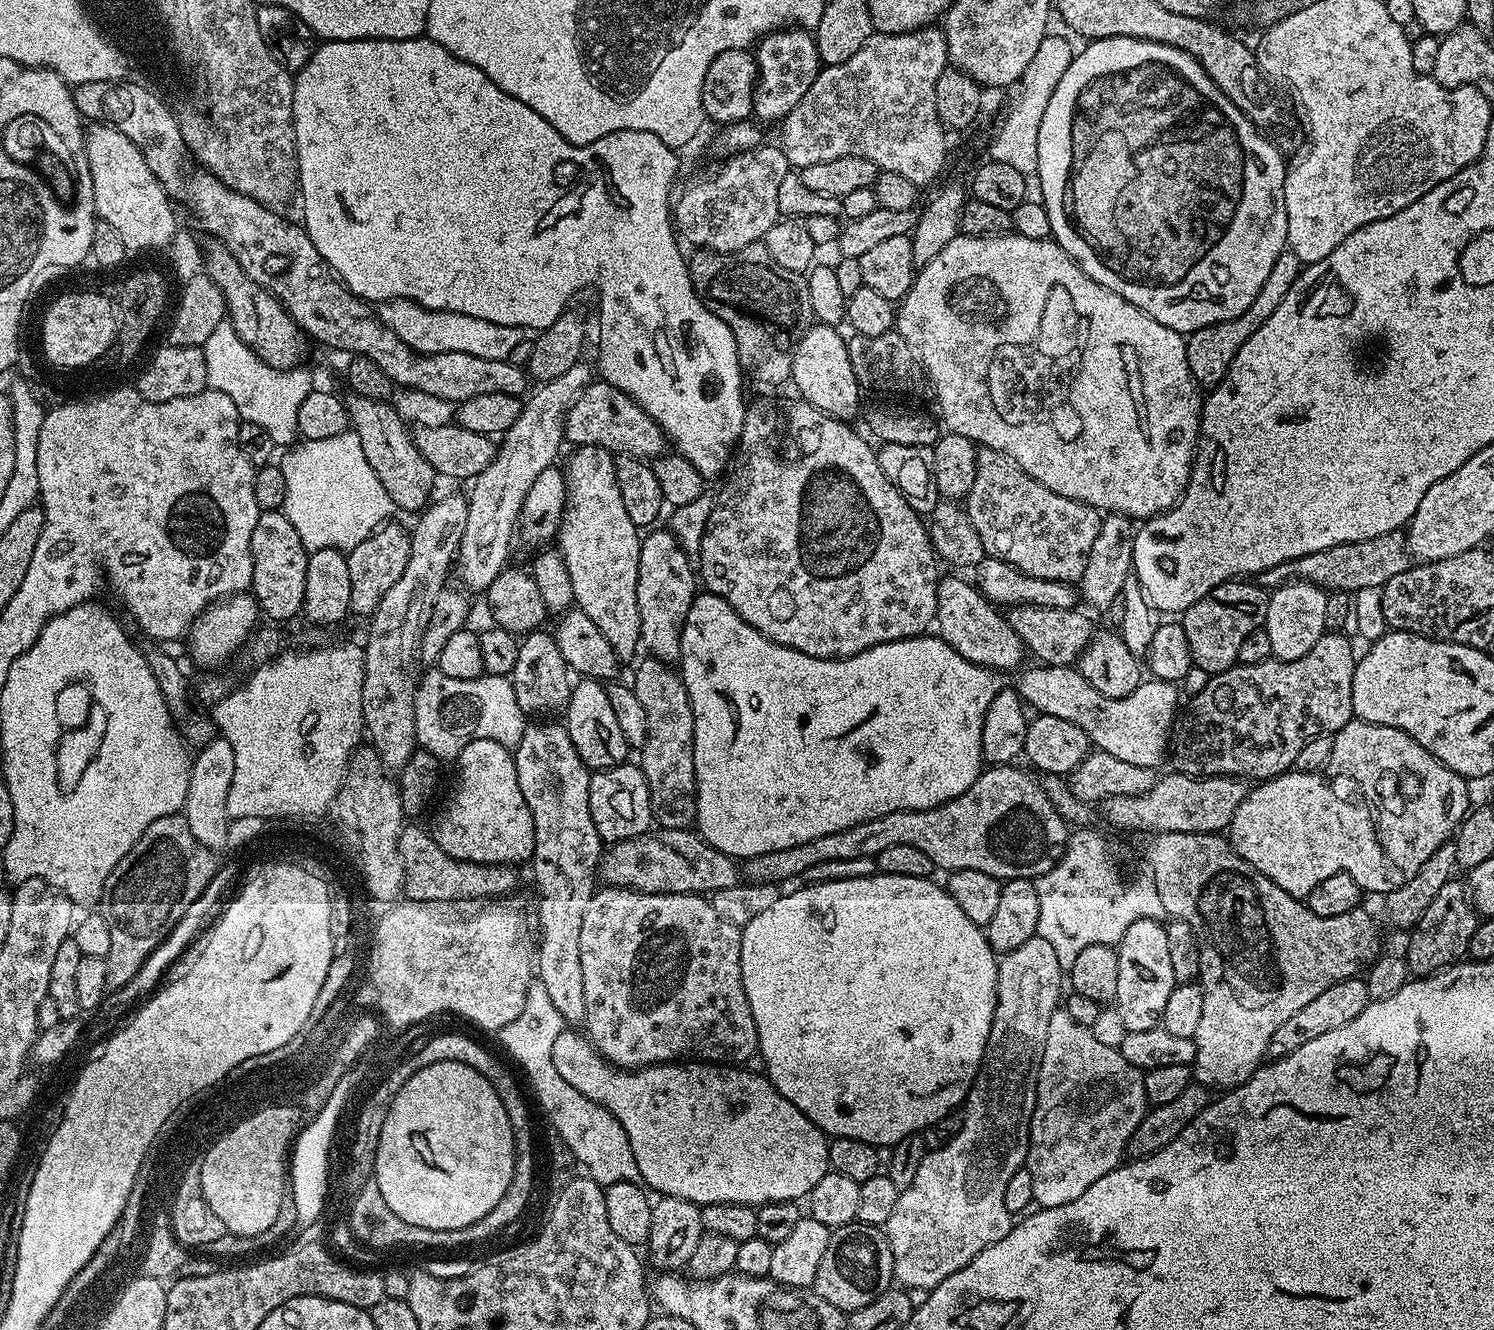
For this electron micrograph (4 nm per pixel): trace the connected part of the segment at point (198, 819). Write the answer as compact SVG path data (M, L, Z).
M213 737L193 757L187 800L182 812L190 822L190 830L200 842L213 852L219 852L228 842L228 824L231 817L227 810L228 794L234 780L236 758L231 739Z

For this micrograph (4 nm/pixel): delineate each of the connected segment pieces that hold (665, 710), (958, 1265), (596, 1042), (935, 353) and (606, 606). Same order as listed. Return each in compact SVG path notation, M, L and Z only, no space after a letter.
M644 658L636 668L636 677L630 680L638 702L646 706L648 719L648 737L643 748L639 749L638 766L644 771L644 777L650 789L650 802L655 823L660 828L691 829L696 822L696 775L694 774L694 714L690 706L688 691L675 667L655 658Z
M1038 934L1026 938L1018 950L1010 950L999 957L994 1022L990 1026L984 1060L962 1105L962 1130L958 1130L955 1138L938 1150L925 1151L922 1166L918 1166L918 1175L910 1186L902 1189L898 1206L894 1206L886 1225L888 1245L892 1251L892 1274L897 1285L908 1290L936 1288L950 1278L950 1274L962 1270L962 1266L982 1254L986 1246L994 1246L994 1242L1006 1238L1012 1229L1014 1216L1006 1210L1002 1197L1006 1195L1010 1178L1025 1167L1028 1158L1028 1133L1032 1130L1042 1050L1046 1050L1046 1026L1050 1026L1050 1018L1062 1004L1060 975L1062 969L1058 954L1054 954L1054 946Z
M611 886L593 891L590 906L586 906L586 915L582 918L582 938L578 938L578 946L582 950L582 986L586 989L586 1014L582 1028L597 1052L620 1070L639 1070L651 1064L676 1062L681 1058L695 1058L700 1062L725 1066L747 1065L750 1054L758 1050L758 1034L754 1026L754 1014L750 1014L750 1002L742 986L740 934L741 929L737 925L726 922L726 918L718 918L711 899L695 892L635 892L632 888Z
M961 234L954 237L946 250L939 252L930 263L917 271L916 281L910 286L907 296L899 301L895 331L900 332L906 342L910 342L930 384L932 380L936 400L940 403L938 416L948 432L971 440L980 448L1006 454L1006 458L1022 466L1030 478L1054 490L1054 494L1088 504L1104 514L1127 516L1133 521L1143 522L1149 516L1156 516L1180 503L1192 473L1192 462L1200 439L1200 410L1205 402L1201 385L1190 374L1185 333L1170 330L1162 326L1162 322L1154 322L1150 314L1138 310L1138 306L1126 302L1126 298L1114 294L1114 290L1106 290L1106 286L1094 282L1094 278L1087 276L1055 240L1039 240L1015 234Z
M580 446L568 460L566 467L566 483L568 499L563 517L558 525L558 551L570 572L570 582L574 586L575 607L602 630L606 642L614 648L614 654L621 661L635 654L641 647L640 619L638 618L638 558L640 557L641 533L630 522L626 515L626 506L622 506L622 494L618 494L618 478L616 477L616 461L613 453L607 448Z

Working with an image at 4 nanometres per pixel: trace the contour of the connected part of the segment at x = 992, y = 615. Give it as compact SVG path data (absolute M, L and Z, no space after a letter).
M948 574L936 585L938 606L934 621L935 631L941 640L945 640L962 658L980 664L984 668L991 668L997 673L1005 674L1011 668L1016 668L1026 657L1024 644L1014 634L1008 624L1007 615L992 601L981 594L975 583L963 580L963 575Z

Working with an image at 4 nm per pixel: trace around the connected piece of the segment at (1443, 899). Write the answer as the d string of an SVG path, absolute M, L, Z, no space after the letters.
M1459 879L1448 880L1430 906L1426 906L1426 914L1419 920L1415 928L1411 929L1408 940L1408 971L1413 977L1431 976L1434 972L1441 972L1450 965L1463 961L1468 956L1470 938L1474 934L1478 923L1478 913L1472 907L1470 893Z

